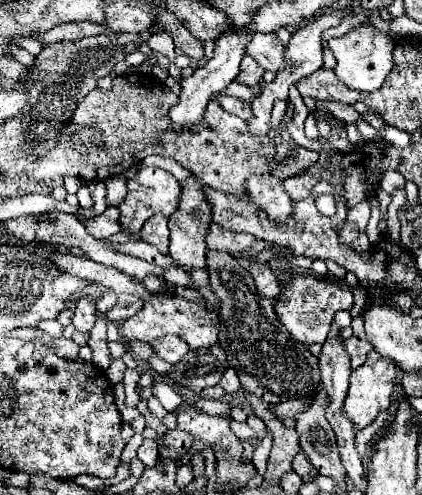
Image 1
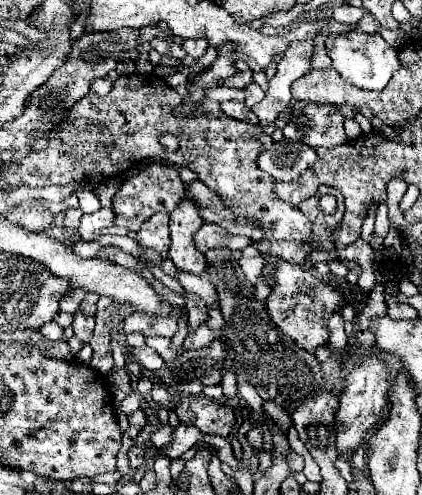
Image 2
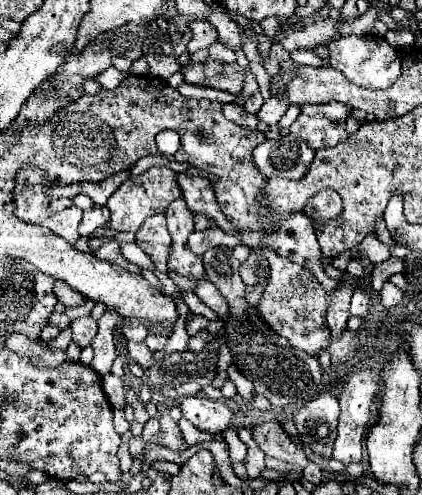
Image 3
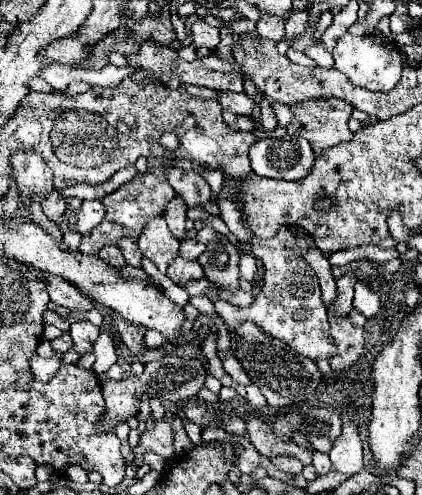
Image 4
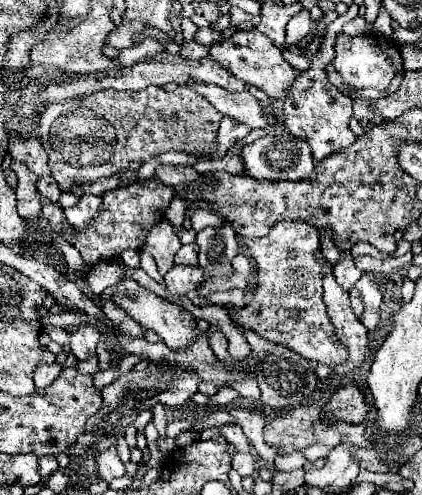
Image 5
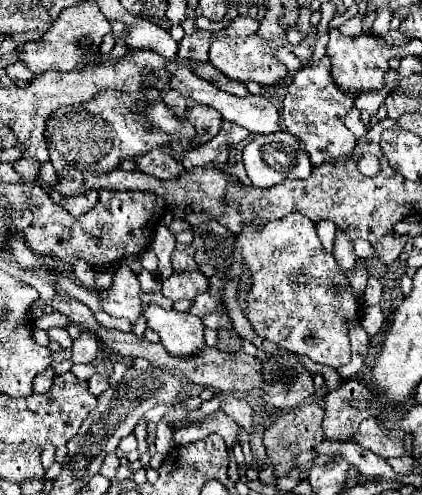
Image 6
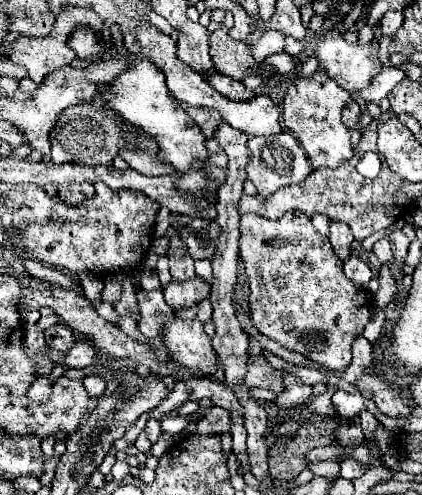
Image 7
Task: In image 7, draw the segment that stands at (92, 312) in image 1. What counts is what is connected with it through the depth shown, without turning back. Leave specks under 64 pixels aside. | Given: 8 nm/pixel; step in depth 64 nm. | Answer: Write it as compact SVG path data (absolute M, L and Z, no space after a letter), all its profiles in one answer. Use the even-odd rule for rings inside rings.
M86 338L78 340L74 344L74 348L68 352L68 356L64 358L64 366L66 368L78 368L78 370L84 370L88 368L92 362L94 362L94 346L92 342L88 342Z

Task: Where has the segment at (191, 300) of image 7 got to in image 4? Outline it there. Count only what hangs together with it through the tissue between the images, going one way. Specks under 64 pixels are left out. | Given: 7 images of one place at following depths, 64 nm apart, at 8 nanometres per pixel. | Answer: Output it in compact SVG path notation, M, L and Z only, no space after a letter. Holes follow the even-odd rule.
M176 256L176 260L170 262L168 270L166 270L166 276L174 282L174 284L186 284L190 280L200 280L204 276L202 268L198 262L186 262L186 260L180 260L180 256Z

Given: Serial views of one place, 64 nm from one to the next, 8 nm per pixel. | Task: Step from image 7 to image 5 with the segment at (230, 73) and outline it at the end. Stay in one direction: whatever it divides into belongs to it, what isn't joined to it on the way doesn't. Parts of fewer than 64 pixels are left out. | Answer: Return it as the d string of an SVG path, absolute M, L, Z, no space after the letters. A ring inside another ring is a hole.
M258 30L250 32L236 32L228 40L222 40L210 48L210 58L216 60L222 68L232 72L238 80L244 80L246 84L254 84L260 90L264 90L272 98L284 100L288 96L288 88L292 86L292 80L296 80L298 72L282 58L282 52L272 44L270 38L266 38Z

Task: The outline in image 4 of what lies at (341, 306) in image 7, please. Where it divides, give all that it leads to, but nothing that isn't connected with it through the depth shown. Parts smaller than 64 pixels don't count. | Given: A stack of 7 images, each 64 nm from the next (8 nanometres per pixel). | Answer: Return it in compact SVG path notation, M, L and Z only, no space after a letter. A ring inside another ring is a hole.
M282 226L276 232L276 236L268 240L252 238L250 252L264 266L264 284L256 300L248 308L238 308L214 296L214 290L208 292L208 298L214 302L216 312L224 318L224 322L230 328L238 328L244 322L252 322L268 336L288 344L292 350L304 354L310 360L322 360L322 358L330 360L336 354L336 346L328 332L330 324L326 316L326 306L320 300L320 284L316 280L314 270L308 264L304 264L306 260L302 252L306 248L308 242L296 236L296 230L290 226Z

